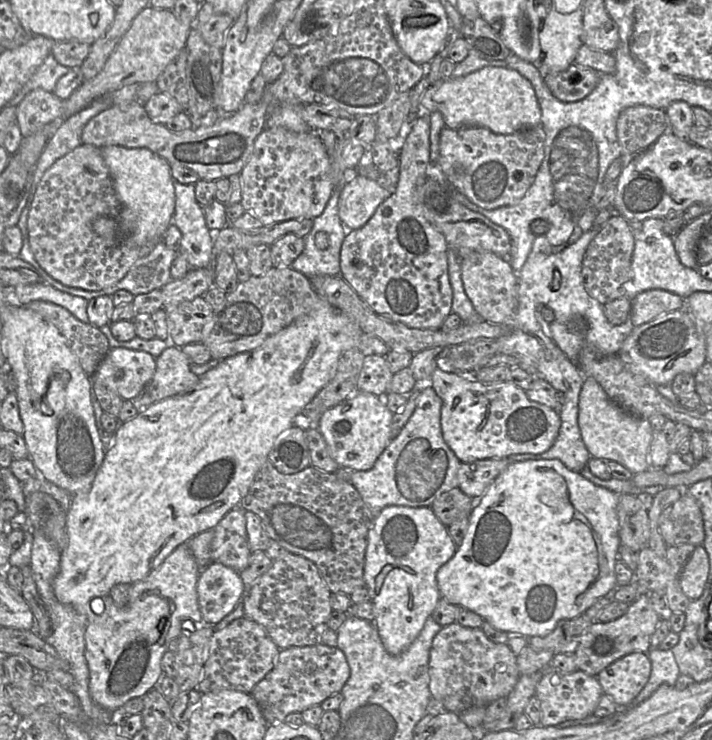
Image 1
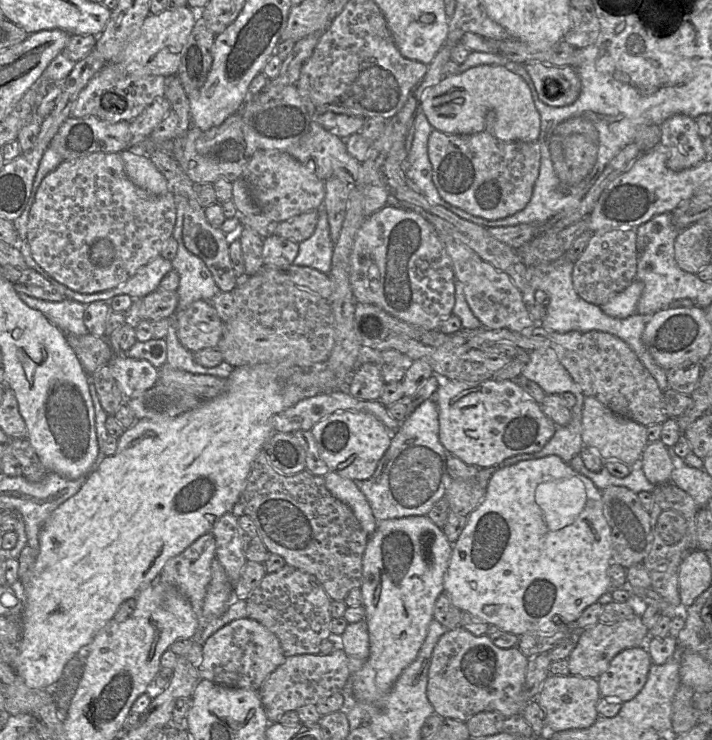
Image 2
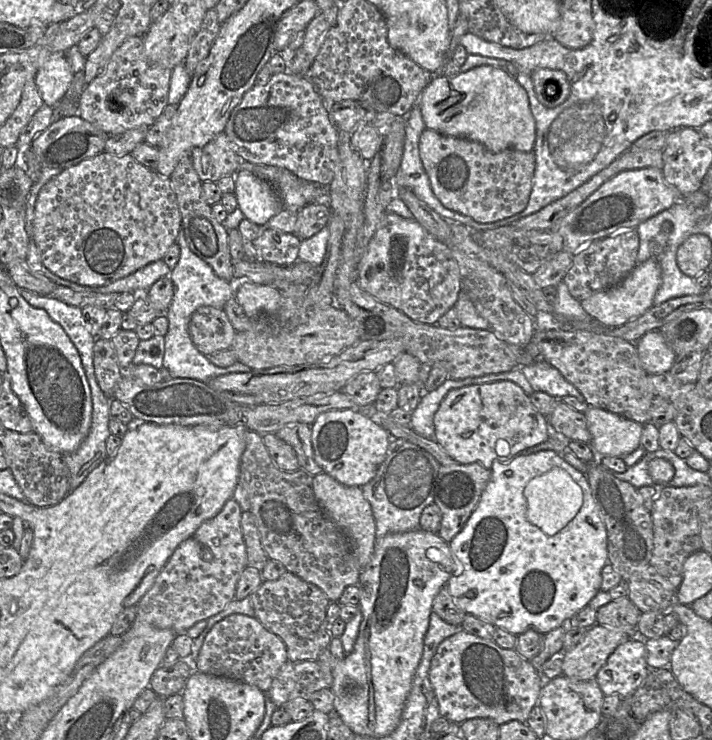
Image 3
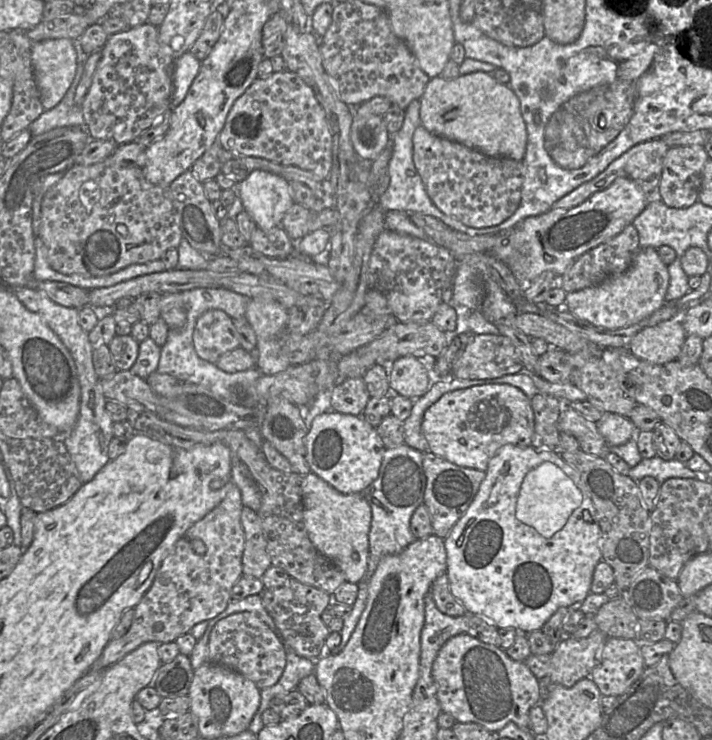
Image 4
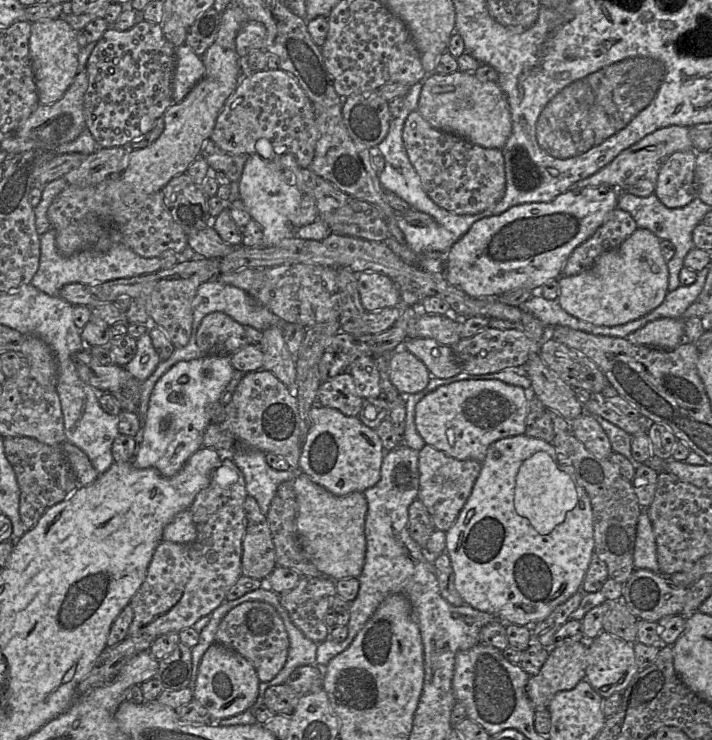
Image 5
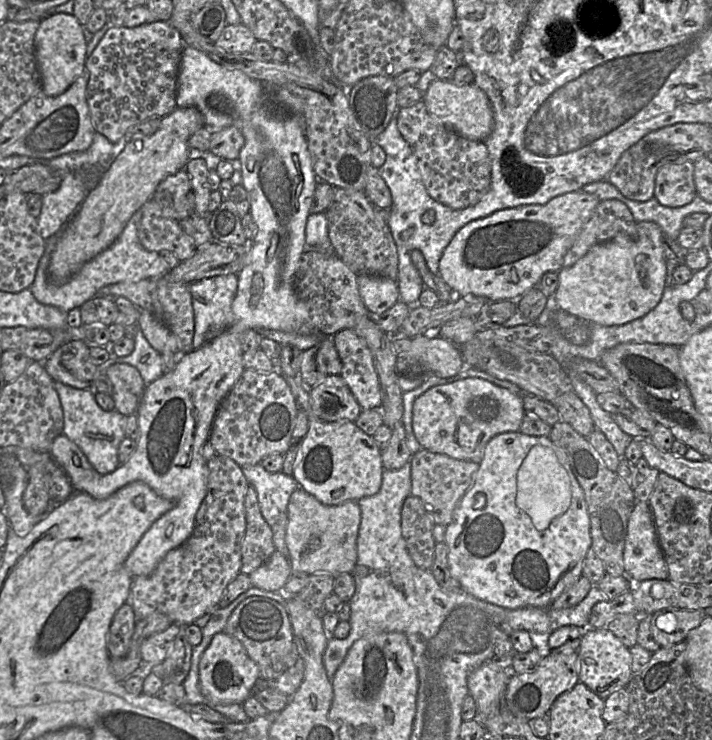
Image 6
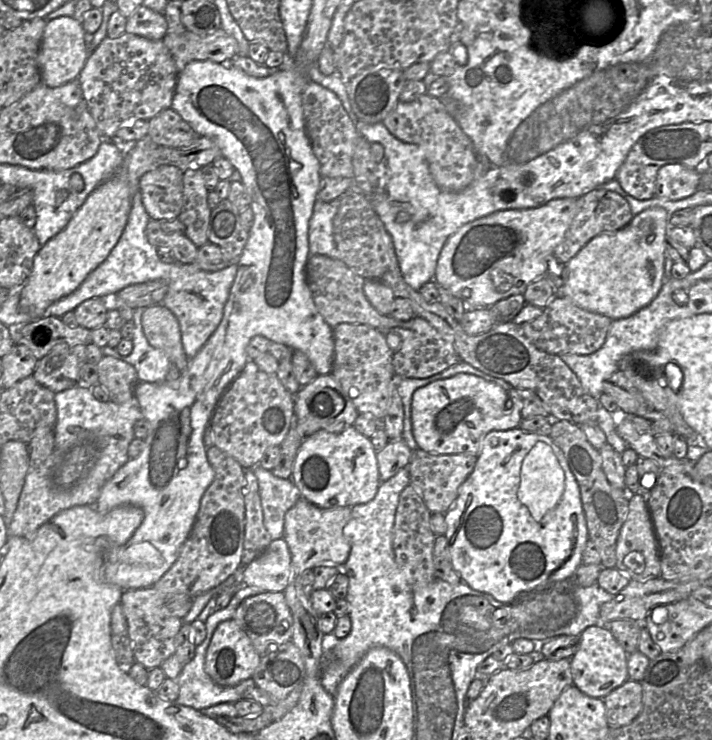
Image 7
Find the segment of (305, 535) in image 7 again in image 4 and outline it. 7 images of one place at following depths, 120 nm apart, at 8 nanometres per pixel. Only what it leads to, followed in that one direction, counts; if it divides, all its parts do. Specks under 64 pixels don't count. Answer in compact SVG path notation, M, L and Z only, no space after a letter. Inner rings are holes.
M312 471L303 477L302 500L304 524L308 536L316 549L331 560L345 575L346 581L359 583L367 576L369 560L369 533L372 510L363 493L341 493Z

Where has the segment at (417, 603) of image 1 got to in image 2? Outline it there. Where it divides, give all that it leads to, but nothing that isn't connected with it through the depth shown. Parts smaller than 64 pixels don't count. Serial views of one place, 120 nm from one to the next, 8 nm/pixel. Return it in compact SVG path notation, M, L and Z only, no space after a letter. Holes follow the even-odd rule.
M410 516L397 519L389 519L378 522L377 529L369 537L362 561L362 605L365 609L365 621L369 634L369 656L362 668L351 675L351 692L355 700L363 703L373 704L382 699L393 687L401 673L416 659L423 642L428 634L431 621L434 619L434 606L438 597L444 592L444 575L449 566L452 555L453 544L451 544L443 530L437 527L428 516Z

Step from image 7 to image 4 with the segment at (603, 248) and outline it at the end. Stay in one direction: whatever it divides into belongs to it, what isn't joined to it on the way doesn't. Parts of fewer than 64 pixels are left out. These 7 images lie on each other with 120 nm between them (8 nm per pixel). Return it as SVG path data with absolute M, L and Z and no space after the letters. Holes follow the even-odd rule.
M640 247L627 271L596 286L567 293L564 307L576 317L606 329L618 329L638 323L665 304L669 286L667 266L657 249Z

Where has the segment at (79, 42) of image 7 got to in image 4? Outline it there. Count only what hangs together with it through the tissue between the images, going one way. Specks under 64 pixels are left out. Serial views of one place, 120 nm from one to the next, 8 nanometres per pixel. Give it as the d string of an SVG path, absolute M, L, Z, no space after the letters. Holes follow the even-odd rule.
M68 38L32 43L31 62L45 111L54 108L68 91L77 69L77 51Z

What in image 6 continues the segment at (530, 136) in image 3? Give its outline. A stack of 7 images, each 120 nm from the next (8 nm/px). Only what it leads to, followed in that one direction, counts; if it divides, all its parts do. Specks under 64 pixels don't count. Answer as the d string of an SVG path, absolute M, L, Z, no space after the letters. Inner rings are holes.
M434 79L422 101L429 113L448 128L470 140L485 141L494 126L493 111L486 93L474 83L457 85L449 79Z

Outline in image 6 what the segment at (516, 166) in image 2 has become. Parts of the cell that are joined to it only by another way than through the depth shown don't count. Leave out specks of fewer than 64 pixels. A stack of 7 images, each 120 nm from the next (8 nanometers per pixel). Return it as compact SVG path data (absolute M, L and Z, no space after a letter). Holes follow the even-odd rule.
M421 100L395 114L403 138L413 149L422 181L429 195L452 208L464 209L478 203L491 187L491 160L483 141L470 140L432 116Z

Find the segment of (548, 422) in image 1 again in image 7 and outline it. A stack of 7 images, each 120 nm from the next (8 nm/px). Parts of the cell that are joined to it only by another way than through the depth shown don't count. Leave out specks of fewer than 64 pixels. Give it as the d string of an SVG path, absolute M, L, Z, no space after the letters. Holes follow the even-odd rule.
M459 373L450 378L433 381L424 387L418 388L413 394L412 404L411 404L413 436L418 445L418 448L420 450L426 451L431 454L440 454L440 455L471 454L471 455L478 456L478 454L481 450L481 447L482 447L482 442L483 442L485 436L489 432L491 432L491 431L507 431L507 430L519 427L519 424L520 424L521 420L523 419L521 416L521 412L520 412L520 401L518 399L515 399L514 402L515 402L515 405L510 400L507 391L504 390L503 388L501 388L500 386L498 386L496 384L488 382L480 377L472 375L472 374Z

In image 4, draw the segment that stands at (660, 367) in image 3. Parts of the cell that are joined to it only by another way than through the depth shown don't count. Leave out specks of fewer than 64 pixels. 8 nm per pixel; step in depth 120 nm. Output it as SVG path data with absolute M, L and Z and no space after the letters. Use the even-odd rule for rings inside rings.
M677 314L670 320L639 331L631 340L629 350L641 360L665 364L678 358L686 337L682 314Z

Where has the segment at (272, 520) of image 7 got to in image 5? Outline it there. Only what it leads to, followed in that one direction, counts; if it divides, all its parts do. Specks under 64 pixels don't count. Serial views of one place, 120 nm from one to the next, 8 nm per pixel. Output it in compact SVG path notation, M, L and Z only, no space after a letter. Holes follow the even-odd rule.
M238 443L232 452L232 460L244 475L248 495L256 499L265 516L279 485L285 481L295 481L302 473L300 469L293 468L275 470L268 465L265 452L248 446L238 446Z

